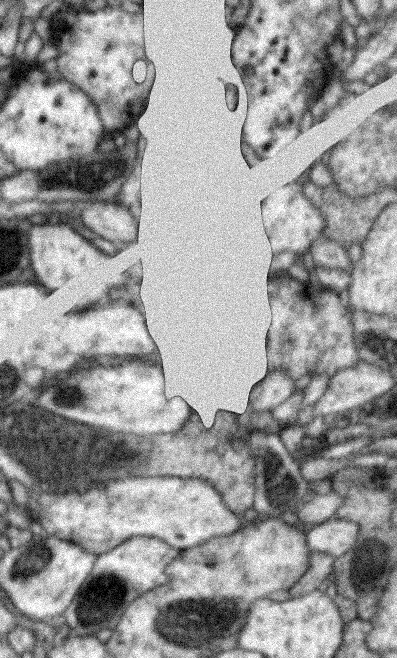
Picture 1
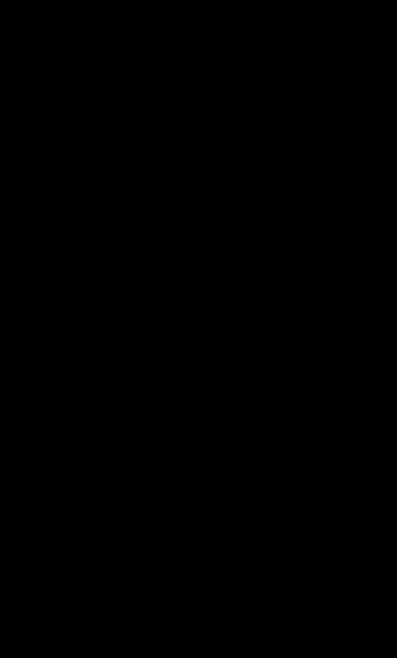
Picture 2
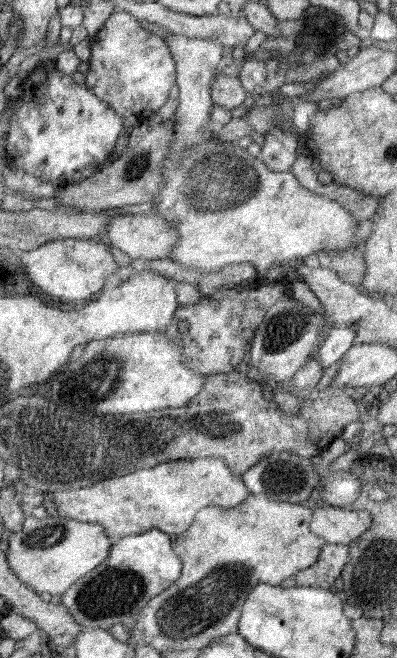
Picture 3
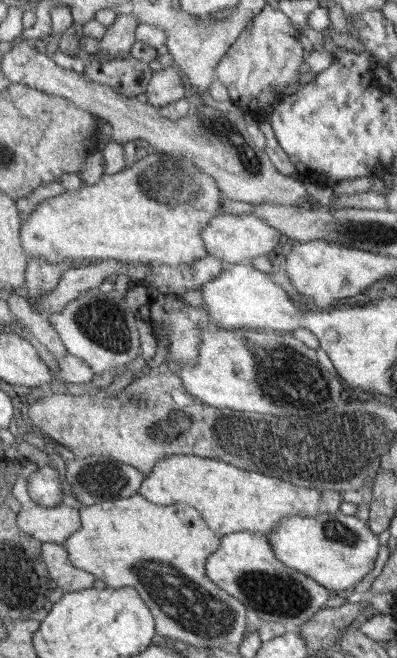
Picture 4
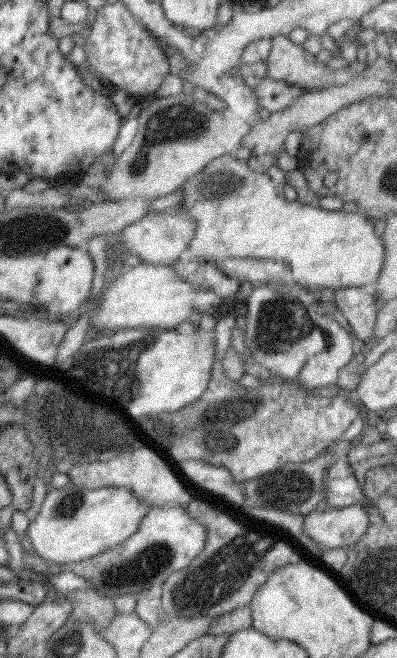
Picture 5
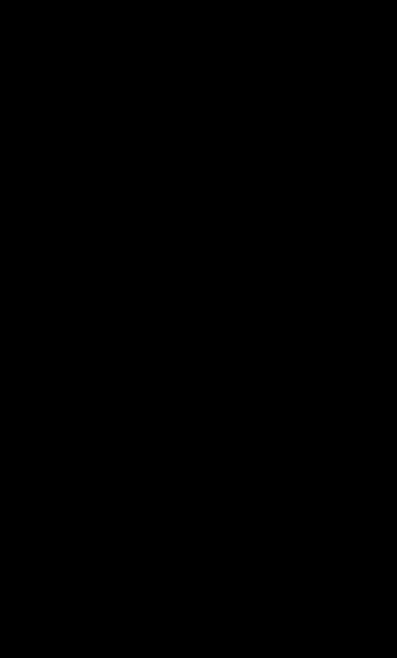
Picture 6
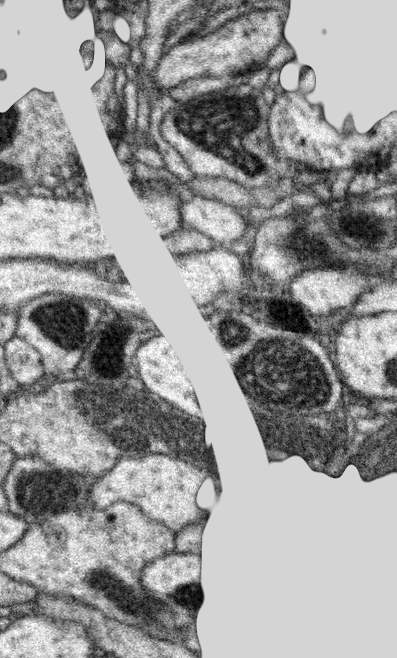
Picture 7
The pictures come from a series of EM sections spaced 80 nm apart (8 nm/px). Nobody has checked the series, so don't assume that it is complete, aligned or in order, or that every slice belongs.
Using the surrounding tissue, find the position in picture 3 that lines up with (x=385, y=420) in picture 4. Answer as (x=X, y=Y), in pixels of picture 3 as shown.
(x=11, y=420)

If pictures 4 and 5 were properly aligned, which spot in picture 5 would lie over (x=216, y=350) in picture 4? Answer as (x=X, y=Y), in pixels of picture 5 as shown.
(x=163, y=353)

